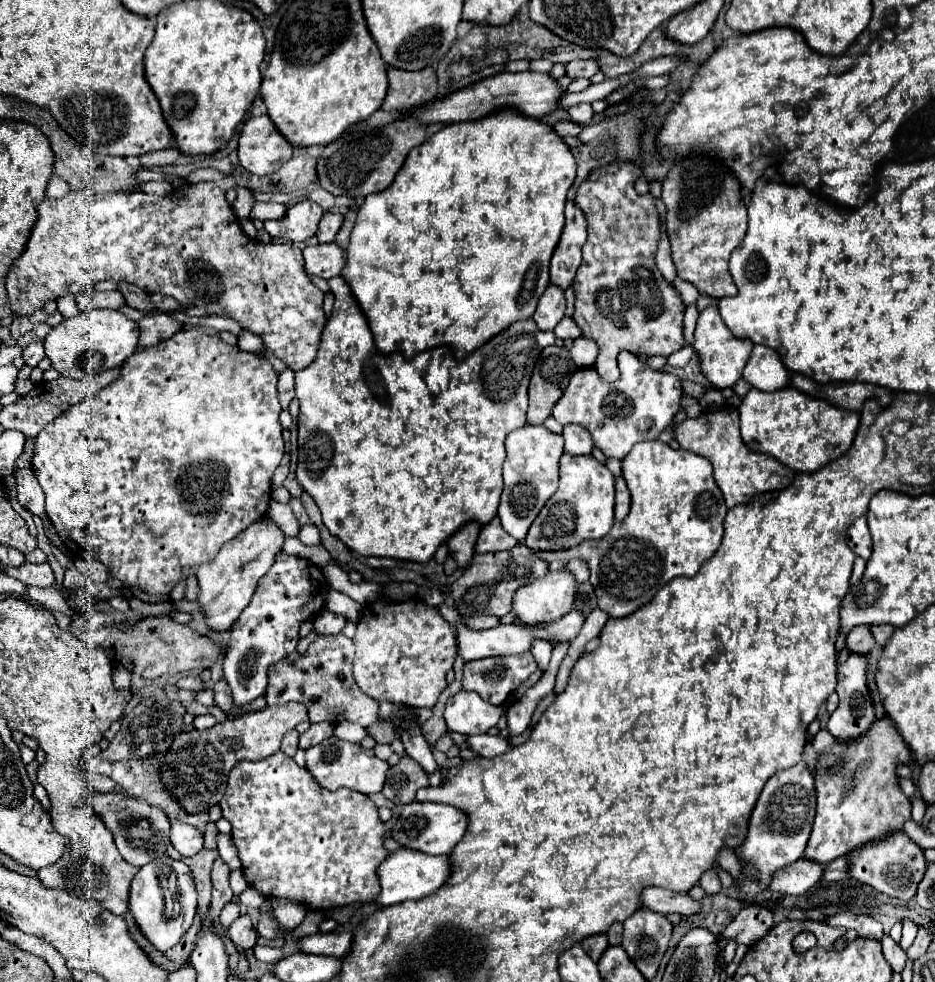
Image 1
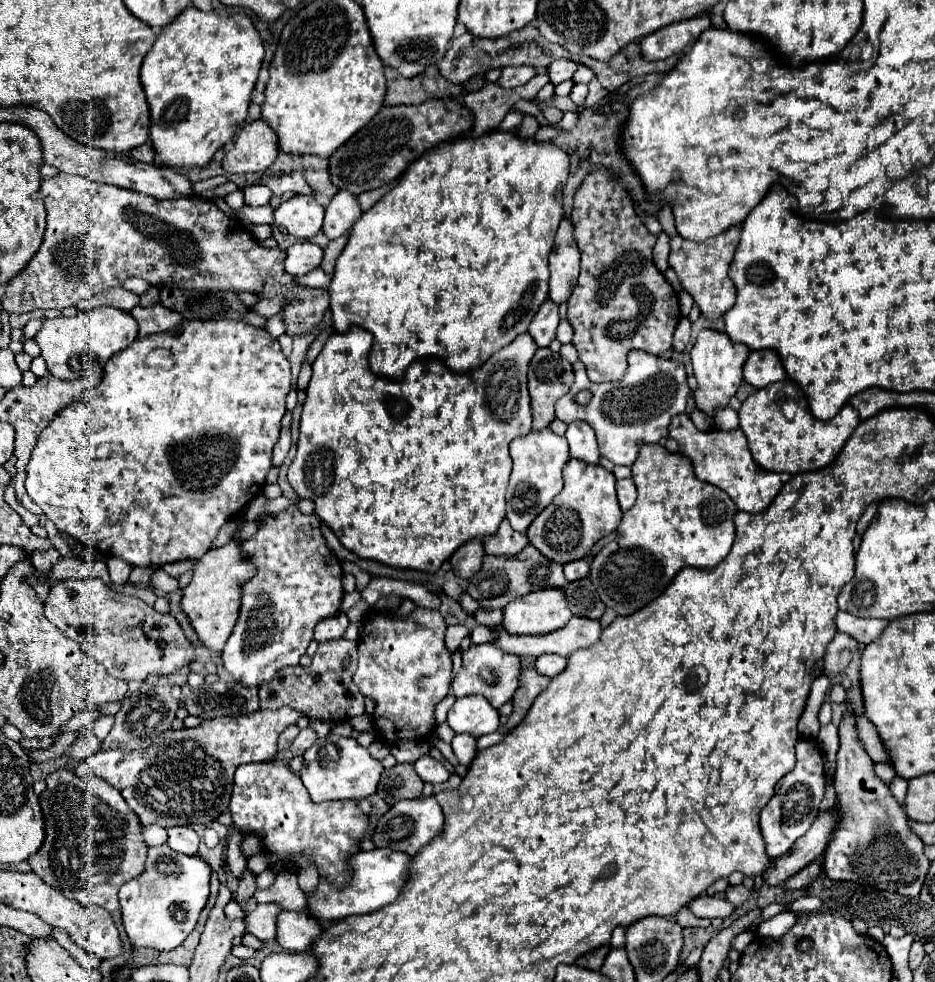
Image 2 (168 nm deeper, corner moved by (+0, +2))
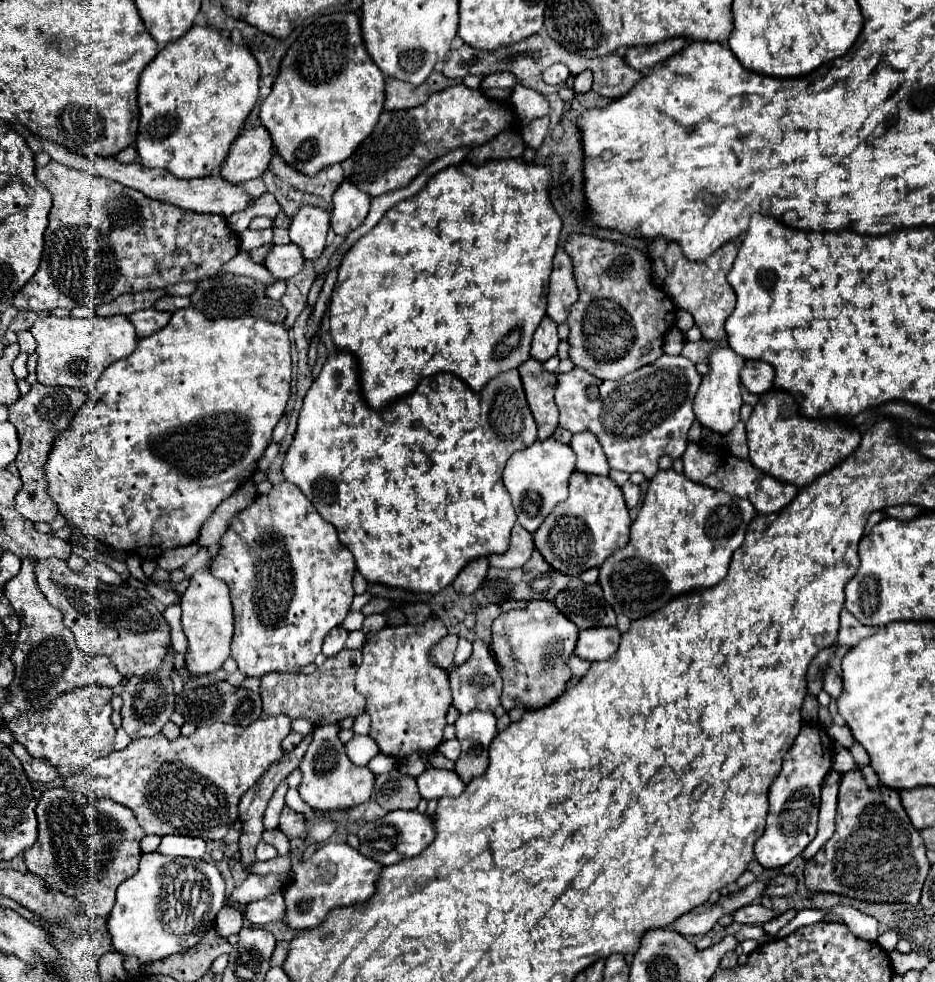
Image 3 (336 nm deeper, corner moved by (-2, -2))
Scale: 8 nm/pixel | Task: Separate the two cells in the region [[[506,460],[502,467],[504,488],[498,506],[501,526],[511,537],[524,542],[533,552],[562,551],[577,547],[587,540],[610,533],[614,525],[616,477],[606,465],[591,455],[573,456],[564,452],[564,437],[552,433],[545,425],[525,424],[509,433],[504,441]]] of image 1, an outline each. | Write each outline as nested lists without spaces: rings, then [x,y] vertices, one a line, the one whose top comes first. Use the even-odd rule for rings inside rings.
[[[525,424],[521,429],[509,433],[504,444],[506,448],[506,460],[502,467],[504,488],[498,506],[498,517],[507,534],[524,542],[533,521],[558,489],[564,437],[562,434],[552,433],[542,424]]]
[[[563,452],[559,474],[557,491],[543,506],[524,539],[524,545],[533,552],[569,550],[584,541],[599,539],[613,528],[616,477],[609,468],[591,455],[573,456]]]

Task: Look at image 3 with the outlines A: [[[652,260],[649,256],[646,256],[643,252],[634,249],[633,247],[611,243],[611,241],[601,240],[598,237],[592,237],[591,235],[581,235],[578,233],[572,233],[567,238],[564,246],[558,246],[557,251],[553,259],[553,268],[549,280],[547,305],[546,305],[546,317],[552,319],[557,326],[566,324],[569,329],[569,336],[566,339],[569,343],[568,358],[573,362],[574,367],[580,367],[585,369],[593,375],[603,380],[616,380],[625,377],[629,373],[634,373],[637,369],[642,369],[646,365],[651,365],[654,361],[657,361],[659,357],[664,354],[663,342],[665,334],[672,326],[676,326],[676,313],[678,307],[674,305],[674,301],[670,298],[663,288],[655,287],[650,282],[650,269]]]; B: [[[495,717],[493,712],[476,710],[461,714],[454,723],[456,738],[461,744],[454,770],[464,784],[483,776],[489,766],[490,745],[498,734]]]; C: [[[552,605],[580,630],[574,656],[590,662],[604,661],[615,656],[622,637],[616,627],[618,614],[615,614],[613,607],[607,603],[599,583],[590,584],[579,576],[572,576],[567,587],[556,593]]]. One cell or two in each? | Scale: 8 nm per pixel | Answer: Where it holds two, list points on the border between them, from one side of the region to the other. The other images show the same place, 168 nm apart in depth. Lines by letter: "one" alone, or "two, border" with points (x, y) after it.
A: two, border (564, 246), (563, 250), (571, 261), (577, 288), (577, 297), (570, 306), (566, 323)
B: one
C: two, border (615, 626), (592, 627), (580, 630)

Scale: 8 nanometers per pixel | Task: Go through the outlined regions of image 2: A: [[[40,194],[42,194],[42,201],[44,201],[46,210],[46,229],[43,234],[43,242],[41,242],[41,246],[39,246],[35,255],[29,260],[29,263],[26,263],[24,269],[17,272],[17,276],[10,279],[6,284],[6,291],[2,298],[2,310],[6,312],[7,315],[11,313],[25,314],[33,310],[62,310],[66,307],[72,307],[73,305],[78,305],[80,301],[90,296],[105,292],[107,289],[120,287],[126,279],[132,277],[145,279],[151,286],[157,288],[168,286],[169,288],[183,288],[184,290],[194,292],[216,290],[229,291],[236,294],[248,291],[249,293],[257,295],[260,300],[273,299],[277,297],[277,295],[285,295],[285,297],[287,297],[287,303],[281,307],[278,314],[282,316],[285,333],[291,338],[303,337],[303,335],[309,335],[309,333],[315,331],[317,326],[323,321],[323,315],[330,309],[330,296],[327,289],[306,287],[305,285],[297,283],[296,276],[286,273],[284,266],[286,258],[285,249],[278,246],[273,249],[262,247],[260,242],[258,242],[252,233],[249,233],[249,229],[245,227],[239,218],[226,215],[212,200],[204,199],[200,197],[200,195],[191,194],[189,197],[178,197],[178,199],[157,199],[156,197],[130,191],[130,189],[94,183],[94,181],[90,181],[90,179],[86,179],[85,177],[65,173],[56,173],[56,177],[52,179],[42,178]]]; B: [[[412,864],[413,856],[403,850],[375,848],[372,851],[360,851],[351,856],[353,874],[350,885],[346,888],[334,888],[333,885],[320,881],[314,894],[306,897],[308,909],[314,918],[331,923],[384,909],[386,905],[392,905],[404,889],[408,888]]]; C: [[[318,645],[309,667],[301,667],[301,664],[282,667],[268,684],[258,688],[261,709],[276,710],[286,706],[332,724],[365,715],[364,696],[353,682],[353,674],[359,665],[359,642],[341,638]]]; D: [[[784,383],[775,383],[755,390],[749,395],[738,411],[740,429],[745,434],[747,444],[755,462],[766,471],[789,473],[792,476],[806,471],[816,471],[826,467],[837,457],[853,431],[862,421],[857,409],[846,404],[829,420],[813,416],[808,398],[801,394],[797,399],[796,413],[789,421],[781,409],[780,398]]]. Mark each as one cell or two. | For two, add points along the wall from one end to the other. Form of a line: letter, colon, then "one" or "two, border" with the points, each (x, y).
A: one
B: one
C: one
D: one

